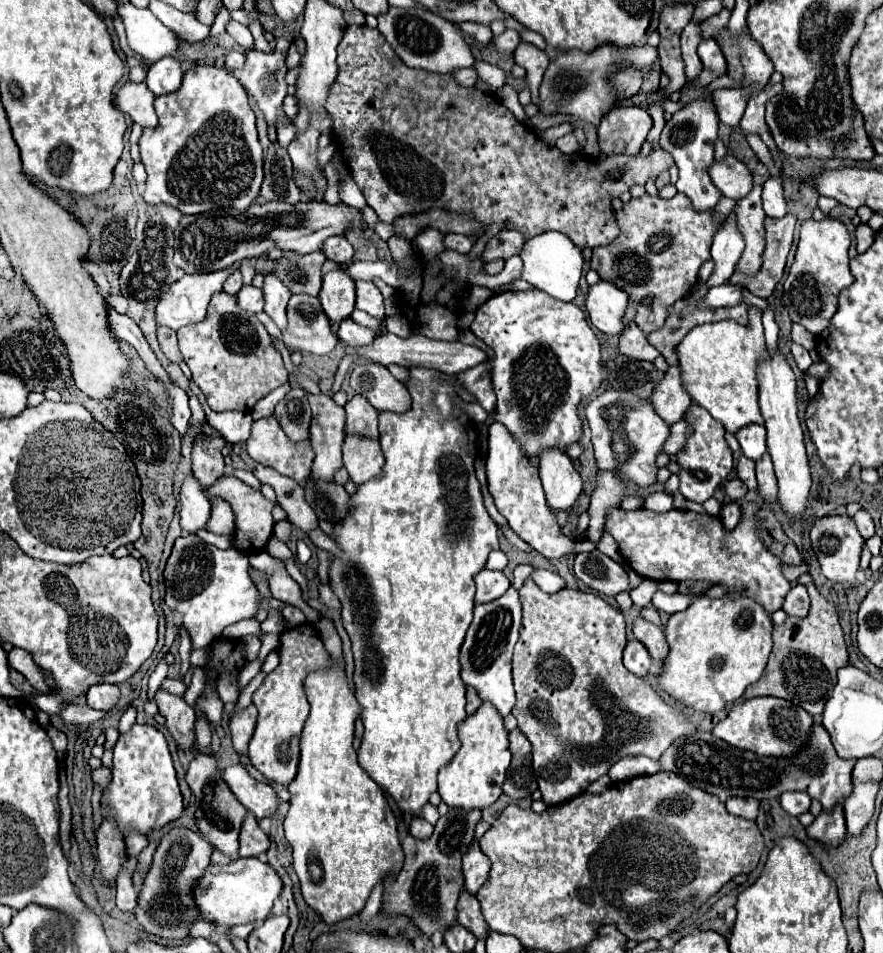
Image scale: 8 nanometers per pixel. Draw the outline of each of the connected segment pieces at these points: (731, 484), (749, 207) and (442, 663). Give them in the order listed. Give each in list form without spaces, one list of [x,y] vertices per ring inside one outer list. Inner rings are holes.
[[[738,478],[728,480],[728,482],[724,484],[724,490],[726,490],[726,494],[728,494],[730,500],[740,500],[740,498],[744,498],[744,494],[746,494],[746,486],[744,486],[744,482],[738,480]]]
[[[754,186],[750,196],[736,202],[736,218],[738,218],[738,230],[742,232],[746,240],[746,248],[742,252],[742,258],[738,262],[740,272],[758,272],[762,266],[762,248],[764,248],[764,210],[762,210],[762,186]]]
[[[412,368],[408,390],[412,394],[412,408],[404,414],[394,412],[380,412],[380,444],[384,444],[384,474],[380,478],[374,478],[362,486],[358,486],[358,492],[350,500],[350,512],[346,520],[338,526],[334,526],[334,540],[342,548],[342,558],[336,558],[330,566],[330,582],[336,592],[336,596],[342,602],[342,624],[350,636],[352,652],[354,652],[354,684],[356,684],[356,700],[362,708],[360,718],[364,724],[364,736],[358,750],[358,762],[360,766],[372,776],[372,780],[394,798],[396,806],[410,816],[418,816],[422,806],[428,802],[430,794],[436,792],[436,774],[442,766],[446,766],[454,754],[460,748],[458,738],[458,724],[466,720],[466,686],[460,680],[460,664],[458,664],[458,652],[462,646],[462,640],[466,636],[466,628],[472,620],[474,610],[474,576],[484,568],[486,558],[492,550],[498,550],[498,526],[490,518],[490,514],[484,508],[482,494],[480,494],[480,482],[474,476],[474,458],[478,454],[476,448],[476,430],[470,418],[462,414],[452,414],[456,410],[454,396],[456,388],[448,386],[444,382],[444,374],[430,372],[428,368]]]

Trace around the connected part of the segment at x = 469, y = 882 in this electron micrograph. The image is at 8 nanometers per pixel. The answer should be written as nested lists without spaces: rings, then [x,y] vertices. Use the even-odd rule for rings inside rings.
[[[476,842],[474,848],[470,848],[470,852],[466,852],[466,856],[462,858],[462,870],[466,878],[464,888],[476,896],[478,890],[488,882],[488,872],[490,872],[490,860],[486,860]]]

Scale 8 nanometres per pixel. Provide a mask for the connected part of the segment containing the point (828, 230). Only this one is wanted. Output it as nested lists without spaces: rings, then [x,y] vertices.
[[[806,220],[800,226],[800,242],[796,248],[796,258],[784,282],[782,300],[790,312],[792,322],[802,324],[812,334],[820,334],[828,326],[830,318],[838,308],[840,292],[854,282],[854,276],[848,268],[848,246],[850,234],[840,220]]]

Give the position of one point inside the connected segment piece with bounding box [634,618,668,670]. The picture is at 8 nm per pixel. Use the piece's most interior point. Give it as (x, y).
(651, 636)

